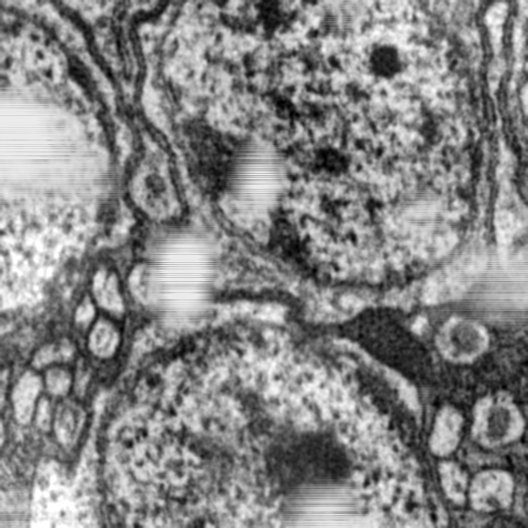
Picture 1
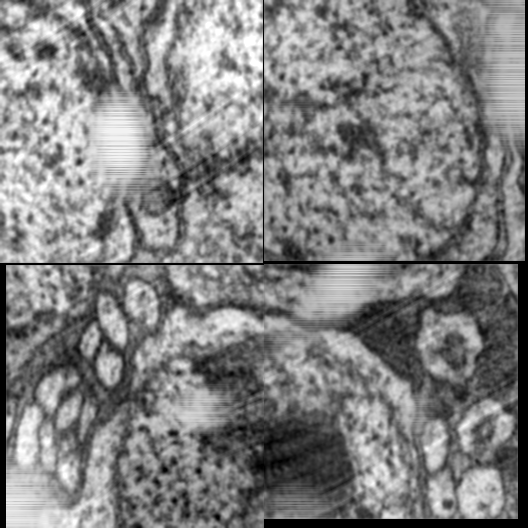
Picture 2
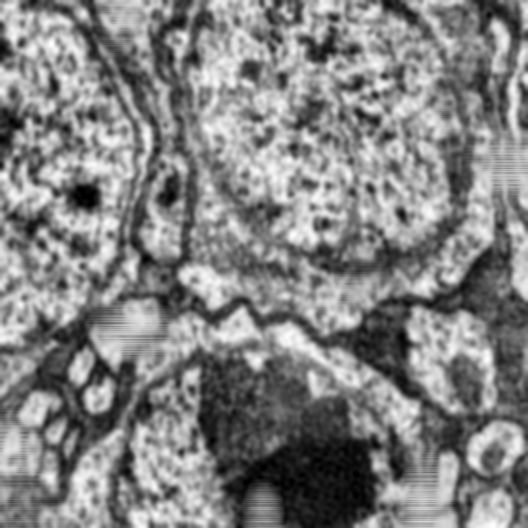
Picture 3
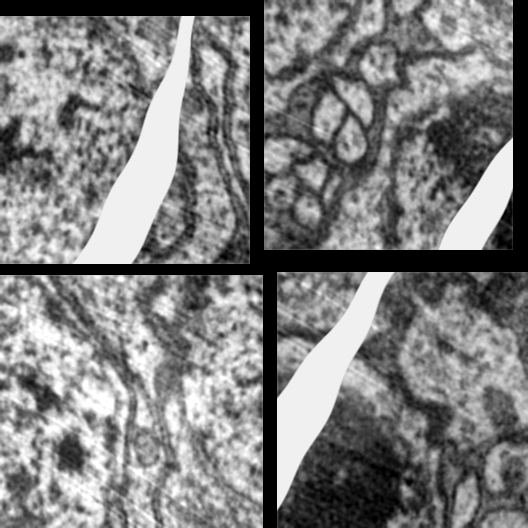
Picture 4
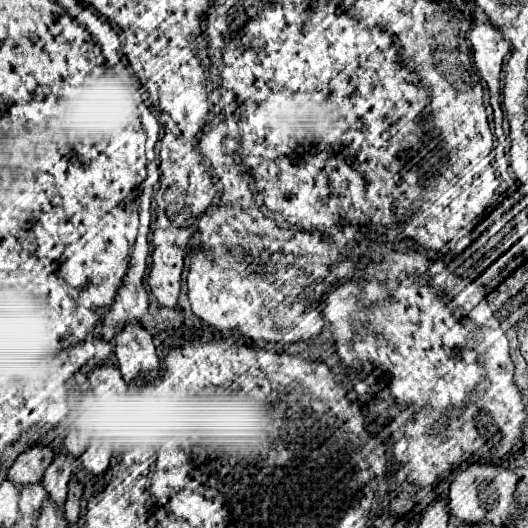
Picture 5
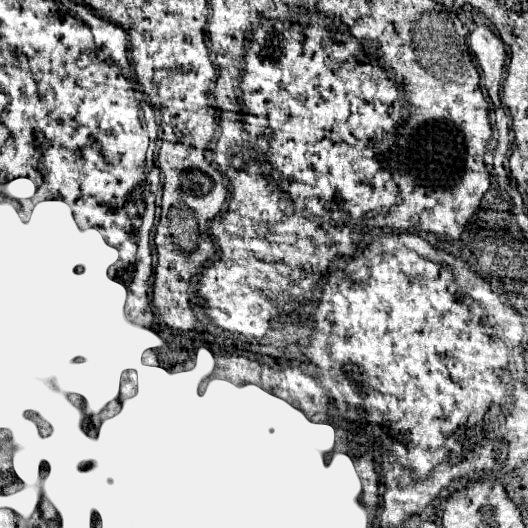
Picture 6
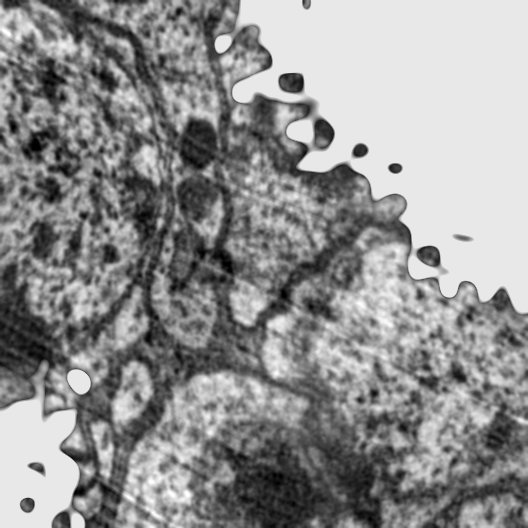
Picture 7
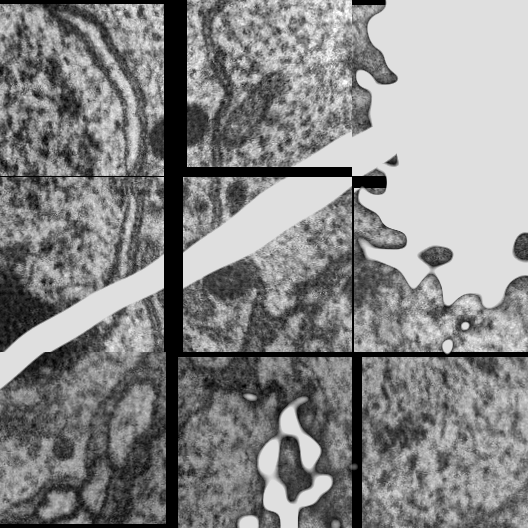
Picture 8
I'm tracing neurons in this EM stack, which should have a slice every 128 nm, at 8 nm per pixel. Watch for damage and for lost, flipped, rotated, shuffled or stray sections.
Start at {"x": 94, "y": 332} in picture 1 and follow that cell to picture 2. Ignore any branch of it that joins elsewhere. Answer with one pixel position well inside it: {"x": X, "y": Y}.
{"x": 109, "y": 367}

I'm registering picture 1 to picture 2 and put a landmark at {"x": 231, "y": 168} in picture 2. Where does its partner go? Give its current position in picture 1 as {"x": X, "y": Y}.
{"x": 235, "y": 163}

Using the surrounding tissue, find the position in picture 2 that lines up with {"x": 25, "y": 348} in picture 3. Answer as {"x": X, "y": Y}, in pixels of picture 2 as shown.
{"x": 37, "y": 343}

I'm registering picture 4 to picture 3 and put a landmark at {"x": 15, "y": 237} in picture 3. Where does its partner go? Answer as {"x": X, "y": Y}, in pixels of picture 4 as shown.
{"x": 8, "y": 490}

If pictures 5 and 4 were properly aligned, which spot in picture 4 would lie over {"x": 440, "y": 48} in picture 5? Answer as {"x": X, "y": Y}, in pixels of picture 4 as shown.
{"x": 149, "y": 57}

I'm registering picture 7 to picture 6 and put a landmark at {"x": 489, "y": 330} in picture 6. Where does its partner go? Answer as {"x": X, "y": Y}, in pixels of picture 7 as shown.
{"x": 501, "y": 338}

